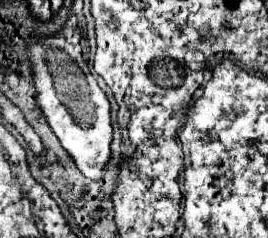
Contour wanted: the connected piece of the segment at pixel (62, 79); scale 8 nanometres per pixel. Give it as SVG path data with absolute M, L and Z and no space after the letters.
M69 19L65 29L47 39L33 37L29 41L29 59L35 73L35 89L39 91L37 103L43 109L47 123L61 141L63 149L71 155L77 169L93 181L103 179L105 165L111 159L111 105L107 95L89 73L89 61L81 47L77 19Z

